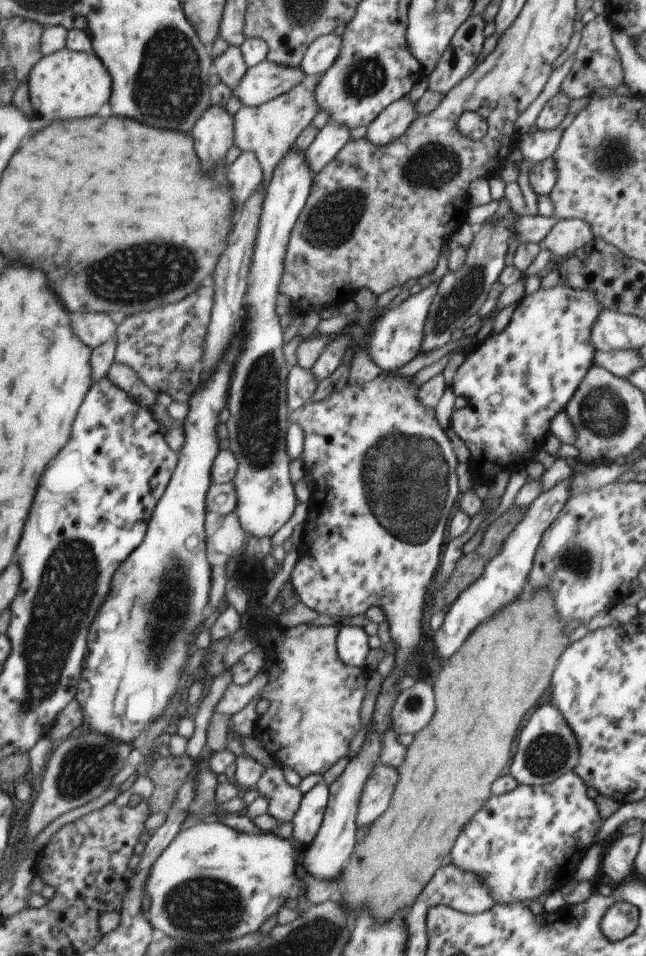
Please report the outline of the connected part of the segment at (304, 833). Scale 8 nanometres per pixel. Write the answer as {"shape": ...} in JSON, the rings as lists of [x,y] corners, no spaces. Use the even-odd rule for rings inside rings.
{"shape":[[[321,782],[304,795],[302,806],[293,820],[294,837],[309,847],[322,830],[331,798],[331,786]]]}

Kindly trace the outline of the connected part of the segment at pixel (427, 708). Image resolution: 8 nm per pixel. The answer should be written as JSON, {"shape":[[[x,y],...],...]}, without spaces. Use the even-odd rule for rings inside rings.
{"shape":[[[416,681],[414,686],[401,691],[401,696],[393,708],[392,730],[400,734],[416,734],[434,716],[434,691],[430,684]]]}

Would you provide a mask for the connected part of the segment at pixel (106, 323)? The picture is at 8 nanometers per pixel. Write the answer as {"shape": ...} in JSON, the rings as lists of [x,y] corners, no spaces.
{"shape":[[[86,313],[74,314],[72,328],[90,348],[95,349],[110,342],[118,334],[119,326],[108,313]]]}

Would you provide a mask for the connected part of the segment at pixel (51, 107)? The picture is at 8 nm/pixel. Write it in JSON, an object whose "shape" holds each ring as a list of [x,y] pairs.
{"shape":[[[70,47],[44,56],[29,78],[35,112],[48,120],[96,116],[112,100],[114,80],[97,53],[76,52]]]}

